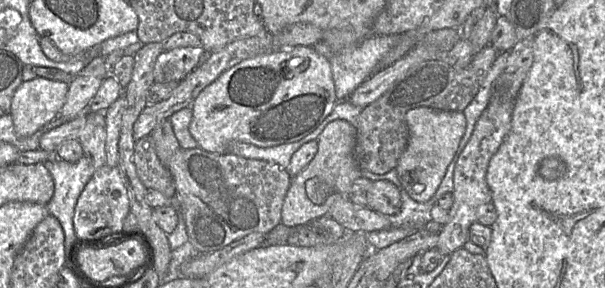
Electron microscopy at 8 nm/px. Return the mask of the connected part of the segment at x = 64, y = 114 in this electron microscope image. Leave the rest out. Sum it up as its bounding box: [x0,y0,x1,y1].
[58,76,102,121]

